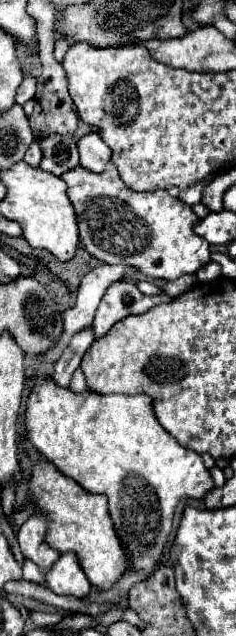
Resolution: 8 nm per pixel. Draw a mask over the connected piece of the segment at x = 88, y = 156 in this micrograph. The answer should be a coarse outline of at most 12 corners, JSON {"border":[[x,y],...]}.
{"border":[[98,133],[78,139],[80,165],[100,173],[110,161],[110,147]]}

